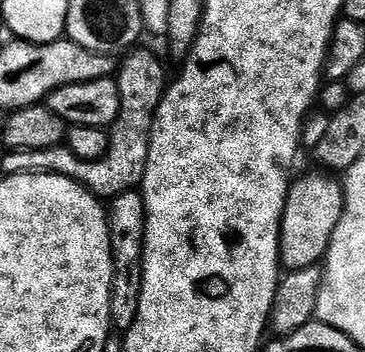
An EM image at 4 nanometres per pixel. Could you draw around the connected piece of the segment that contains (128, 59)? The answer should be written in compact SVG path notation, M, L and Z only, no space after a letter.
M130 49L120 59L115 75L119 88L119 116L109 130L109 147L103 157L87 166L64 145L57 146L57 174L75 180L102 200L120 198L136 191L147 172L153 121L167 89L167 77L164 64L151 51L141 49Z

